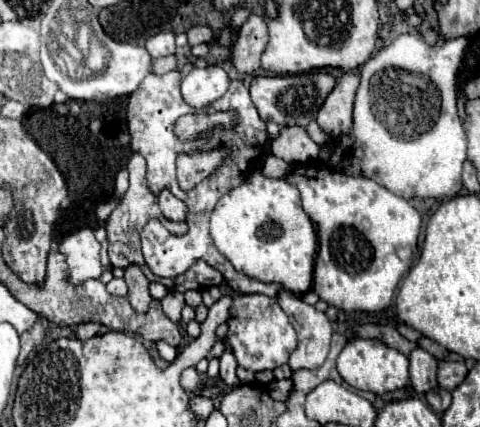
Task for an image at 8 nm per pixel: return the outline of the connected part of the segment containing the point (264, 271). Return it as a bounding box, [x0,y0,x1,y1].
[211,171,317,295]

